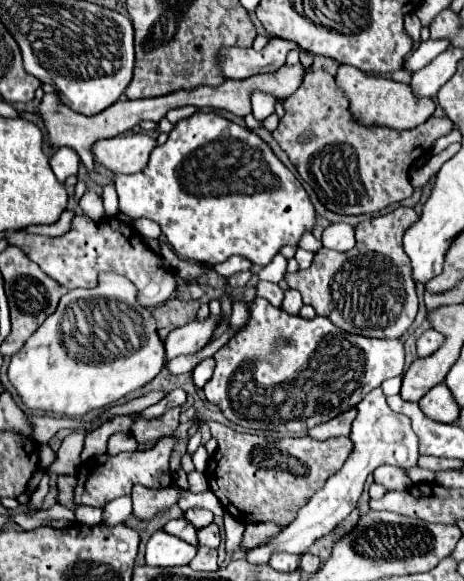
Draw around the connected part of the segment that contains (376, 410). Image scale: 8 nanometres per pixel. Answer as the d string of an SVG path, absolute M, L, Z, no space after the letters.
M381 387L369 391L363 401L357 405L357 417L353 421L353 429L351 429L351 441L353 441L353 451L349 455L349 459L345 461L345 465L341 467L341 471L337 471L335 475L331 475L325 483L323 489L319 489L309 501L307 505L303 505L303 509L299 509L295 521L291 525L287 525L273 541L269 541L267 545L261 545L253 551L247 553L247 561L255 563L255 565L265 565L269 563L271 551L279 549L279 551L289 551L295 555L303 555L317 539L321 539L323 535L327 535L331 529L335 529L357 505L357 499L363 493L363 485L369 473L375 471L375 467L387 463L387 465L395 465L395 467L415 467L417 459L419 459L419 445L417 445L417 437L411 429L411 423L407 421L407 417L395 413L389 405L387 405L387 397L383 395Z

